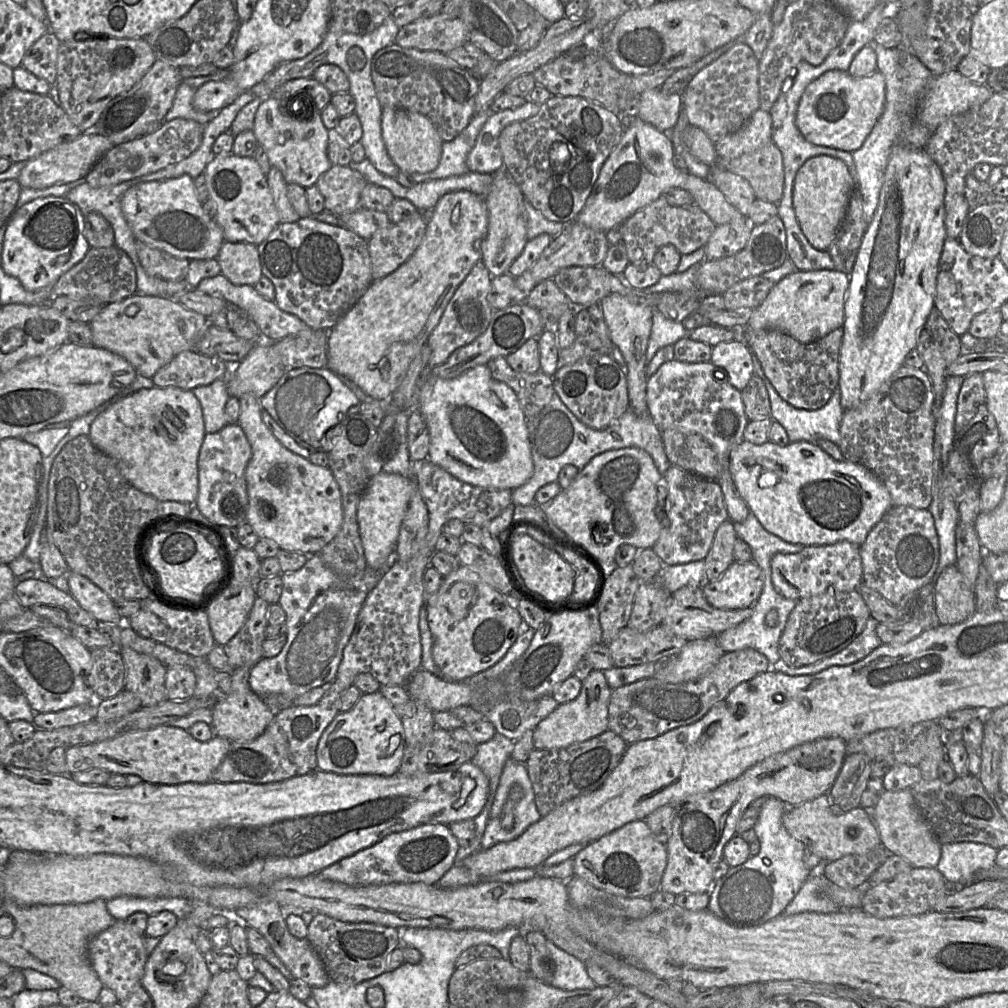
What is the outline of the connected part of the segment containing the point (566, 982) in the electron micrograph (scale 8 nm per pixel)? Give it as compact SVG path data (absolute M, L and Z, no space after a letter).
M549 939L546 945L556 965L550 985L566 991L597 987L588 975L586 964L583 961L564 951Z

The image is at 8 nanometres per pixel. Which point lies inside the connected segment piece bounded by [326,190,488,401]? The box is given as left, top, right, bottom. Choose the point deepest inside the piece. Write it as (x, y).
(372, 345)

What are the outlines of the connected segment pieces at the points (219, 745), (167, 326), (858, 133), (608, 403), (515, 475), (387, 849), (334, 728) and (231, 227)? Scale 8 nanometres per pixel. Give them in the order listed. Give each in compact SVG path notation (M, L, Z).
M160 725L136 730L98 743L77 745L66 749L67 775L100 768L111 774L136 775L143 782L162 785L207 783L227 755L231 741L214 736L207 742L193 738L188 730Z
M134 294L121 301L105 304L89 325L92 331L92 346L122 356L135 368L137 374L152 378L161 367L180 352L196 351L196 344L212 324L207 317L188 310L174 300Z
M827 71L806 87L798 105L796 126L812 144L852 153L863 145L883 114L885 98L885 77L879 71L861 78L852 77L848 71Z
M609 354L581 358L557 369L553 388L567 408L586 426L604 430L629 409L626 373Z
M487 364L453 379L427 376L418 393L417 408L429 432L427 459L459 480L488 489L514 490L532 477L527 418L515 391L495 380Z
M422 824L409 830L389 834L376 844L333 863L318 875L323 879L353 887L416 882L434 885L456 864L459 847L460 844L449 825Z
M379 692L362 694L354 707L340 712L322 733L317 749L317 769L343 775L398 773L405 751L402 719Z
M233 153L212 155L205 168L204 175L209 198L217 205L217 224L223 231L225 241L246 242L258 246L280 224L279 214L267 183L267 175L263 174L254 157L240 157Z

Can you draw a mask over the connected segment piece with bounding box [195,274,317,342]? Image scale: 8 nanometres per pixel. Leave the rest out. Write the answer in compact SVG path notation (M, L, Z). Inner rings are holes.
M219 274L215 277L201 280L195 289L210 296L219 296L228 303L228 306L237 307L257 324L262 338L268 342L282 340L305 329L317 330L307 326L297 316L281 310L274 301L265 299L255 290L255 285L234 285L225 276Z

